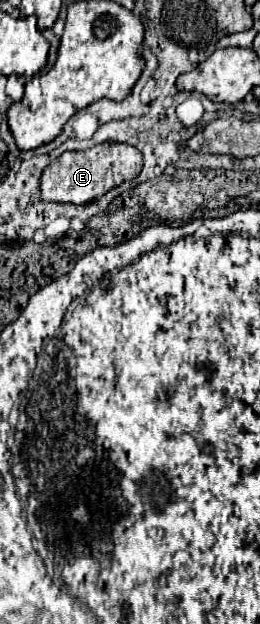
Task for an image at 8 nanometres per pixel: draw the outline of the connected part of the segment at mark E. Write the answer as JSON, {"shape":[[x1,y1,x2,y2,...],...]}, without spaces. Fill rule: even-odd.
{"shape":[[103,142,87,150,65,152,45,168,41,182,41,198,49,202,87,204,101,198,109,190,121,186,123,182,137,178,141,168,143,168,143,154,131,144]]}

